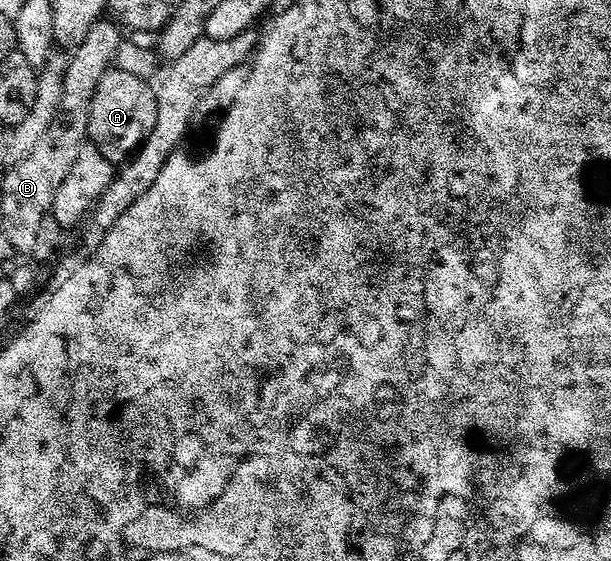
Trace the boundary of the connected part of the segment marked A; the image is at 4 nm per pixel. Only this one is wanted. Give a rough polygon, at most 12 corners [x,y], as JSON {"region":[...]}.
{"region":[[111,66],[87,137],[104,158],[135,153],[156,121],[150,80]]}

